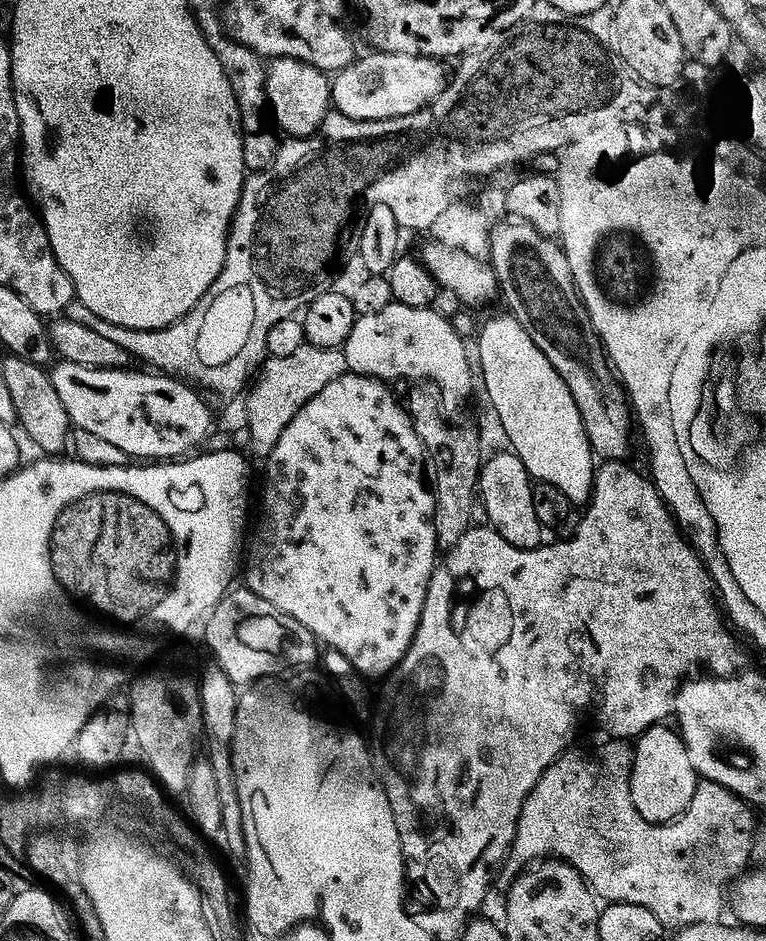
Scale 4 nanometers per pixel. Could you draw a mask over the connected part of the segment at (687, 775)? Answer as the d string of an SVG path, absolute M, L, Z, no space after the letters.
M655 724L638 737L632 754L630 794L638 814L651 824L672 824L686 812L701 779L675 727Z

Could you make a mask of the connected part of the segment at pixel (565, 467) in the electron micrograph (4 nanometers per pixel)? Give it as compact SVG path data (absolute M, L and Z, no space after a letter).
M503 314L504 316L496 316L493 320L488 320L484 324L484 329L480 332L480 364L478 360L478 368L484 371L484 388L488 391L488 400L492 403L492 408L496 411L496 416L500 419L500 424L504 427L504 432L508 435L511 451L526 466L526 470L531 474L533 481L549 484L550 486L558 486L558 490L564 495L565 501L570 505L580 504L584 506L592 499L592 484L596 480L597 461L594 459L591 444L588 441L584 423L582 422L582 414L578 410L578 406L574 402L574 394L570 394L570 390L566 386L566 382L562 382L562 378L558 374L558 370L554 370L554 366L550 366L550 358L546 358L546 354L542 354L542 350L538 350L538 346L534 346L534 338L530 338L530 334L526 334L526 330L522 330L522 326L511 314Z

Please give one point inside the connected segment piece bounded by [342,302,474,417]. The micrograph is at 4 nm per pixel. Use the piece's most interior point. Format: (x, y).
(404, 342)

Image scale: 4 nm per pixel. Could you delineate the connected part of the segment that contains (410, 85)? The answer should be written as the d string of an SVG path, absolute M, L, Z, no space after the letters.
M379 50L369 51L369 56L361 55L355 64L349 68L344 68L341 72L335 73L332 80L332 103L335 111L342 113L343 116L349 116L355 120L393 120L394 118L406 118L410 114L418 114L423 108L428 108L433 102L444 93L444 89L450 83L450 72L443 68L439 59L430 56L411 56L410 54L394 54L393 52L381 52Z

